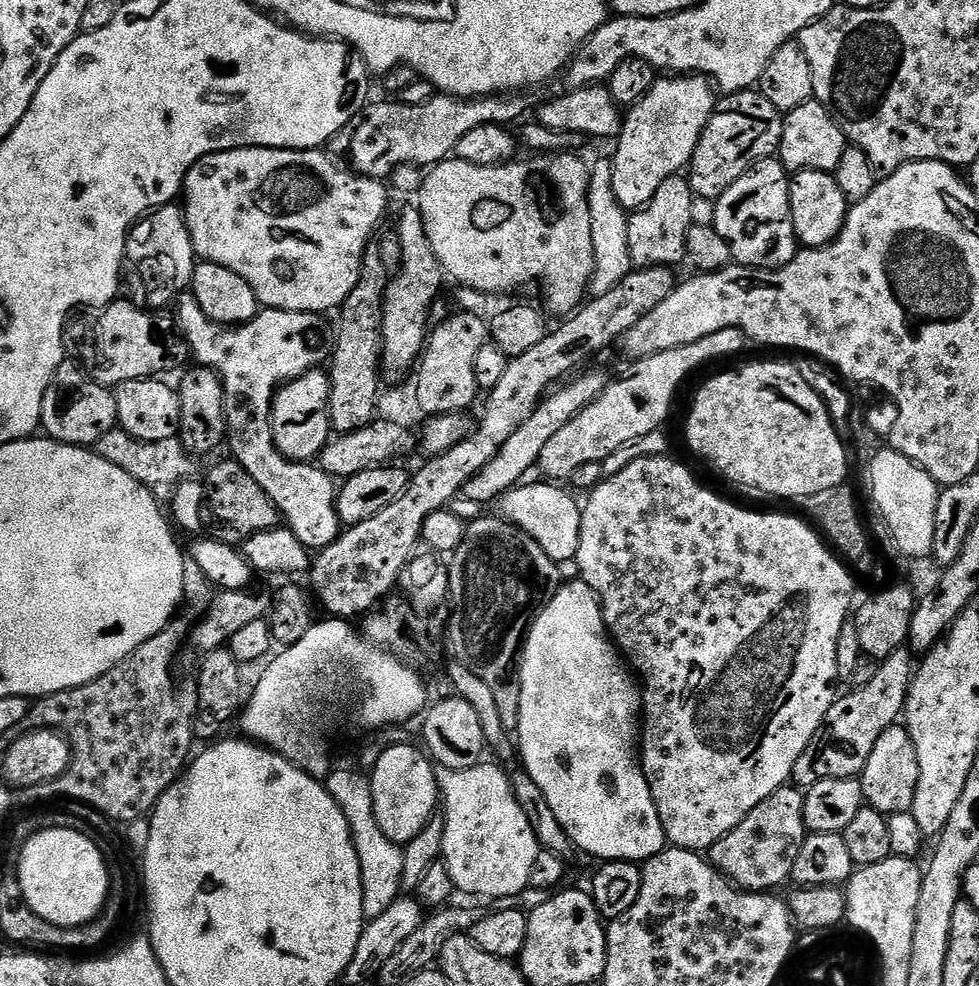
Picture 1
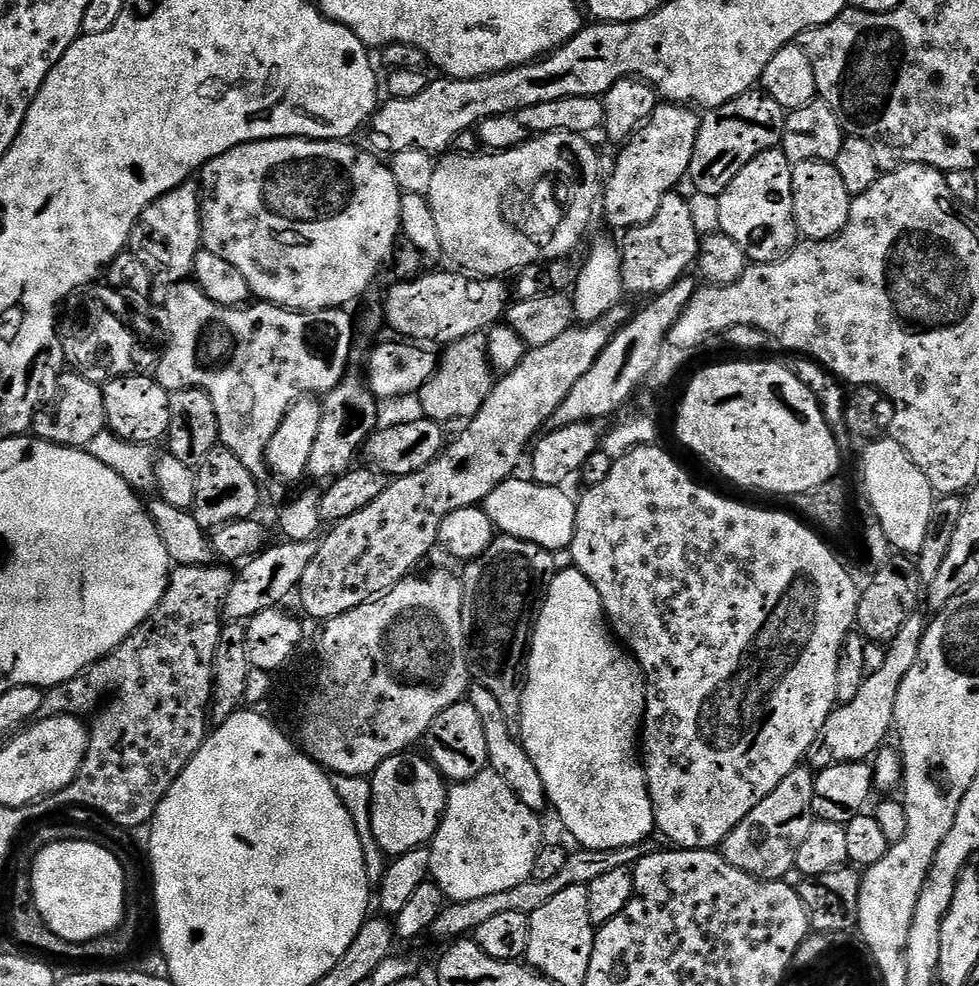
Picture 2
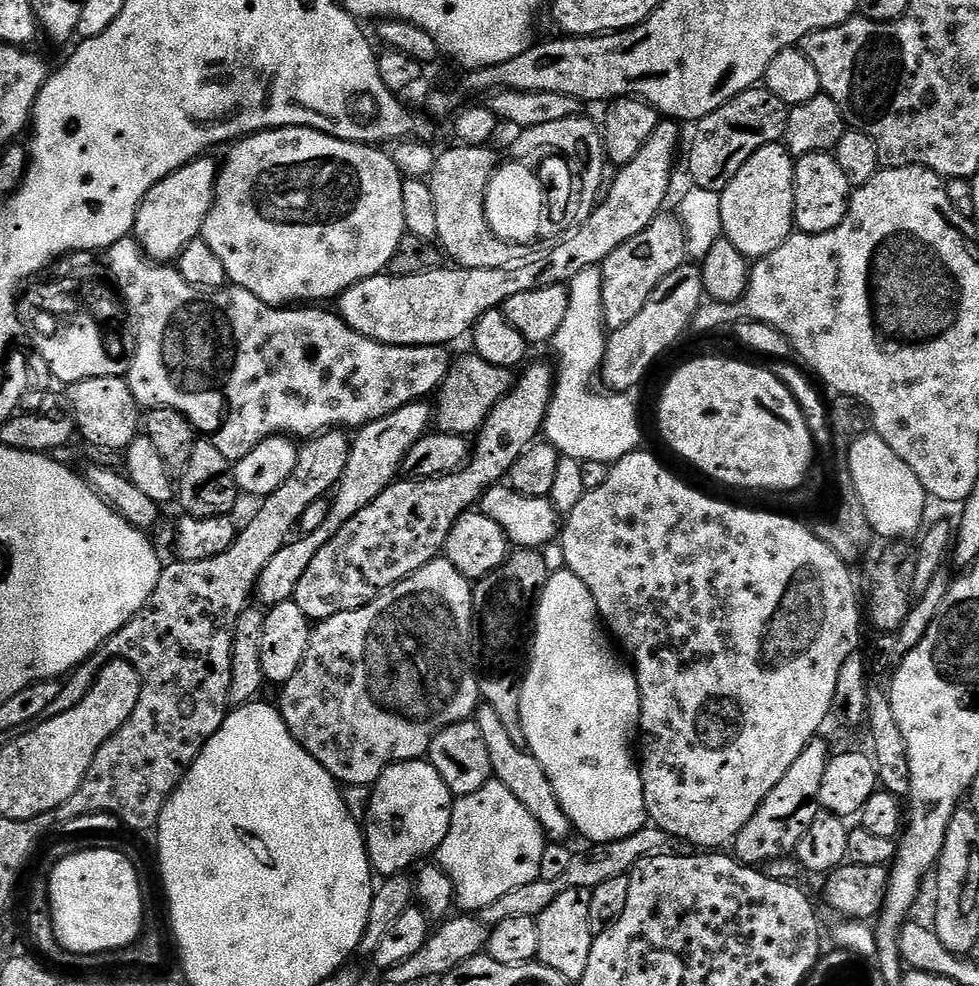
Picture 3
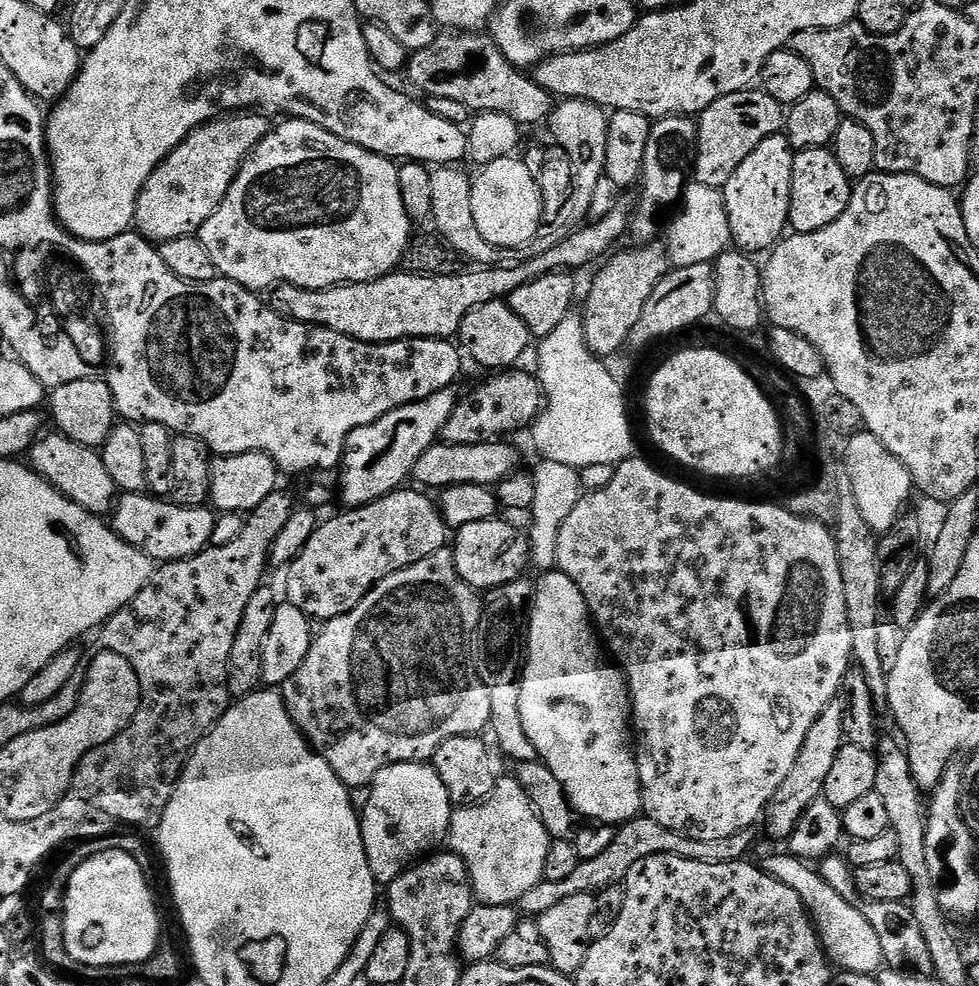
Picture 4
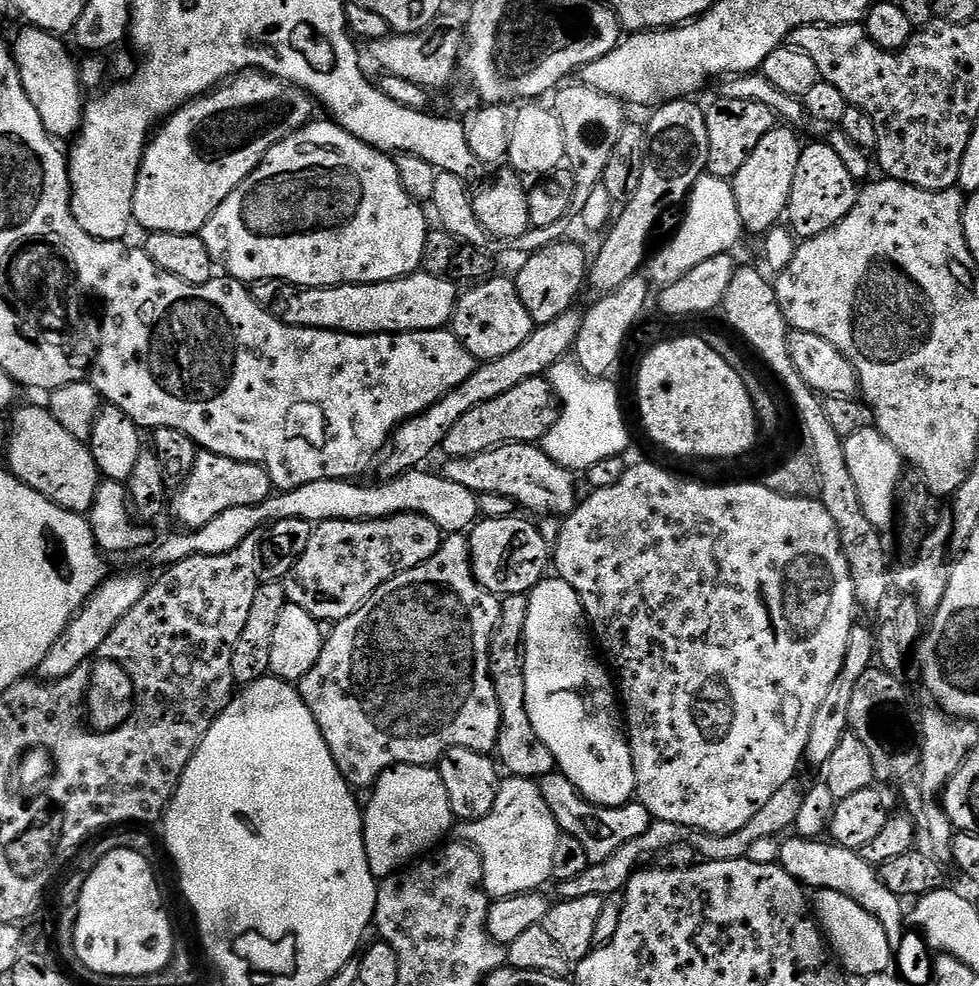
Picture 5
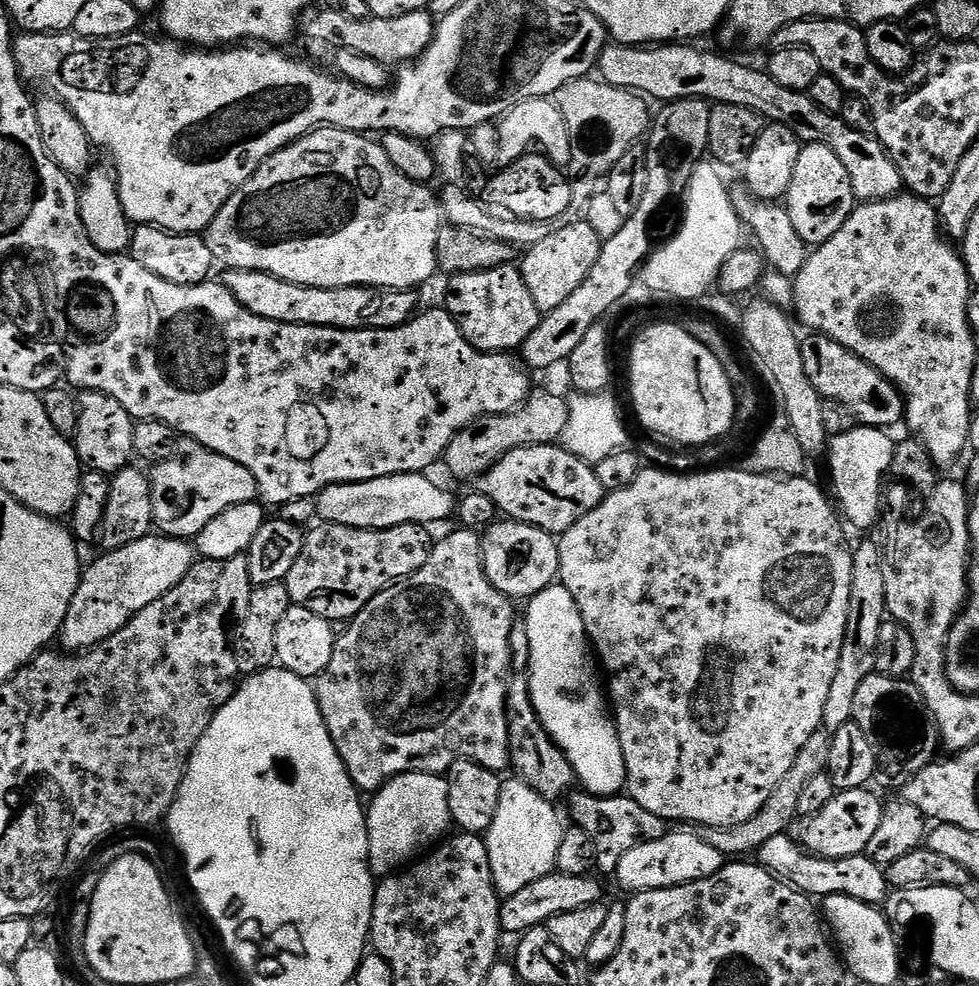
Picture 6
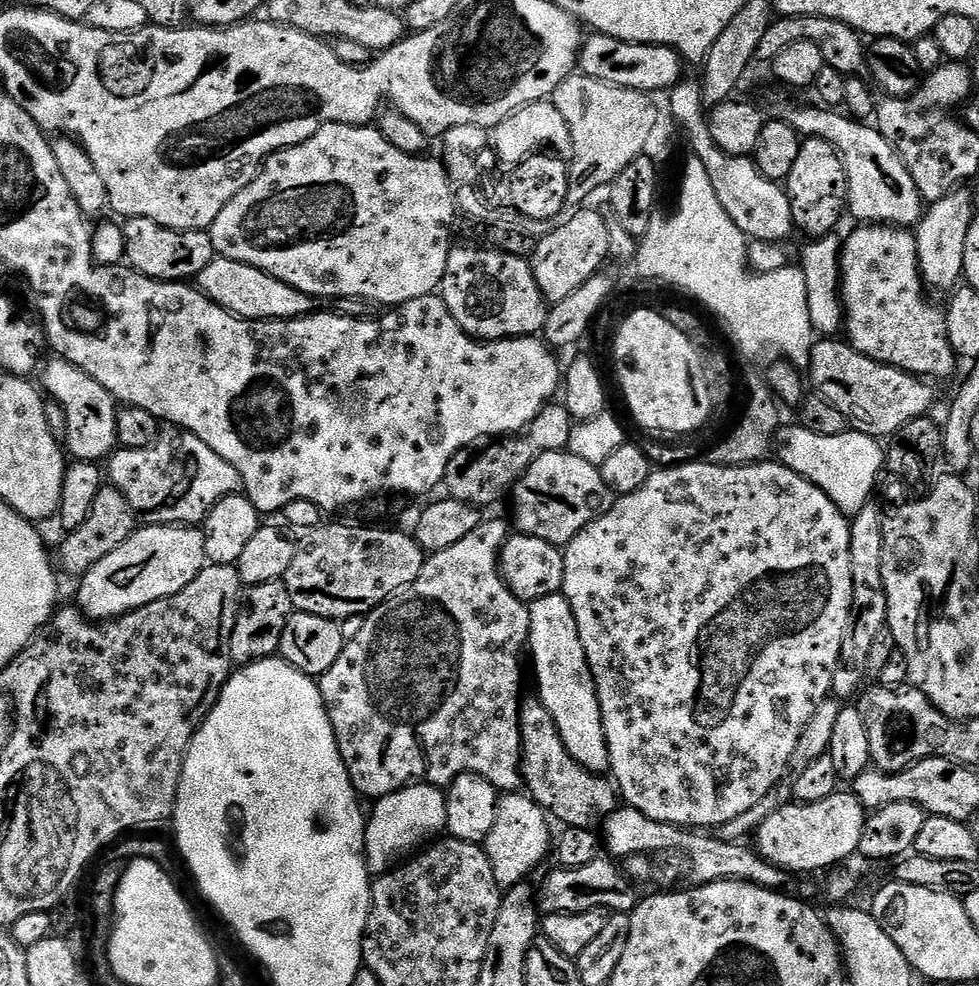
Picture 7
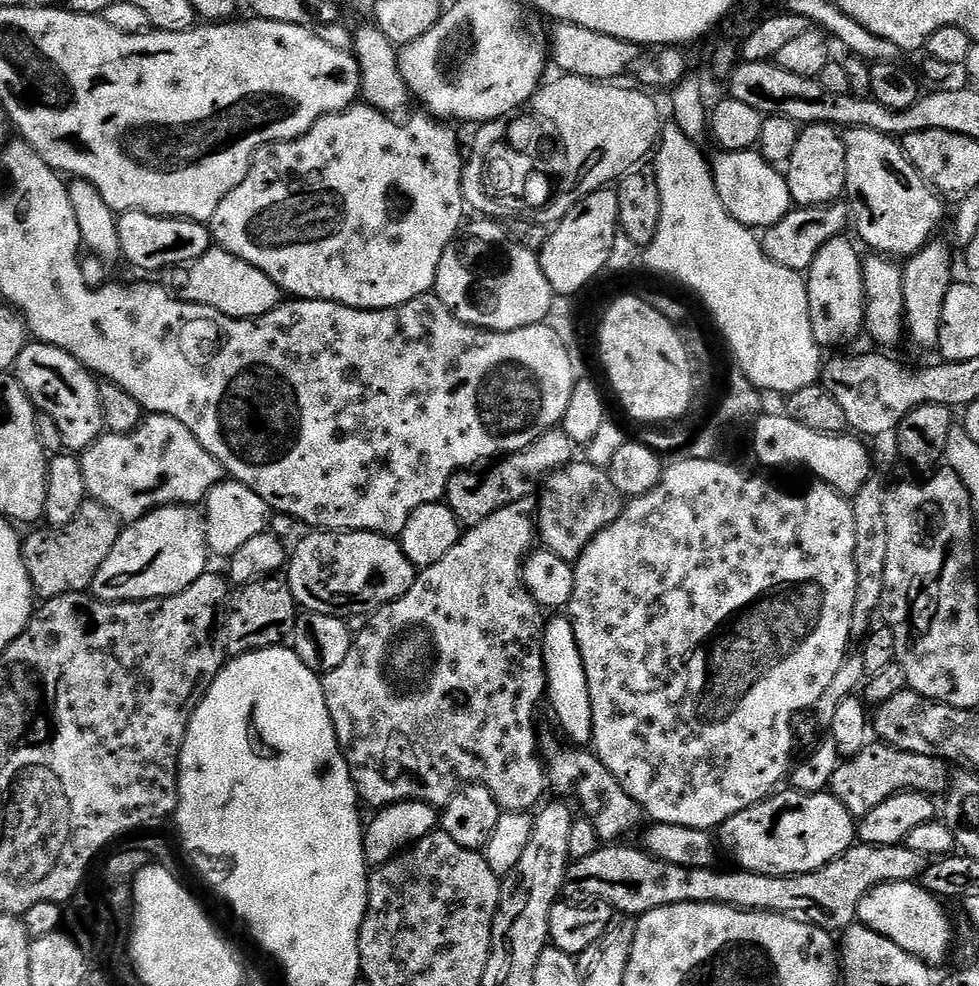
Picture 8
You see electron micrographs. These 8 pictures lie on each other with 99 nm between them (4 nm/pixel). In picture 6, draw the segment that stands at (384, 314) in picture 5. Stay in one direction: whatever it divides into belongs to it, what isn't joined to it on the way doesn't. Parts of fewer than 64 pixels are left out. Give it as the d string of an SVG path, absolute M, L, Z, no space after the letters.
M237 268L225 271L222 283L241 306L266 318L270 322L297 324L298 326L322 326L342 330L363 328L393 328L402 326L417 315L417 293L403 288L385 290L382 288L311 288L291 284L265 272L251 272Z

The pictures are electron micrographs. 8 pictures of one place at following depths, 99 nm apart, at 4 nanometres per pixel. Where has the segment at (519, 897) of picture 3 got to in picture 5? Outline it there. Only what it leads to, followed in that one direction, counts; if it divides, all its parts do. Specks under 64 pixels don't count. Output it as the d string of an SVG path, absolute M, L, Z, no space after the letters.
M799 779L786 782L786 786L782 786L782 790L776 791L774 798L770 798L770 802L766 802L766 806L762 806L762 810L758 810L758 814L754 814L754 818L750 818L750 822L746 822L746 826L742 826L742 830L734 830L734 834L715 836L714 834L699 832L693 828L683 828L674 822L653 820L646 830L646 834L642 834L642 838L634 838L634 842L626 842L626 846L618 846L618 850L614 850L614 854L610 854L610 858L606 858L597 864L589 864L586 870L582 870L582 874L578 874L569 880L559 881L555 885L557 897L560 900L573 900L574 898L594 898L595 896L606 897L610 894L623 892L624 887L628 884L628 879L632 877L633 872L637 871L638 865L641 863L639 860L643 856L652 856L655 852L668 852L671 848L678 847L680 843L689 844L700 855L697 857L701 861L730 862L731 860L743 860L751 853L748 851L755 844L760 844L763 840L768 840L771 836L786 831L787 828L789 831L795 825L798 818L798 809L802 806L802 798L805 793L805 789L800 788L800 783Z

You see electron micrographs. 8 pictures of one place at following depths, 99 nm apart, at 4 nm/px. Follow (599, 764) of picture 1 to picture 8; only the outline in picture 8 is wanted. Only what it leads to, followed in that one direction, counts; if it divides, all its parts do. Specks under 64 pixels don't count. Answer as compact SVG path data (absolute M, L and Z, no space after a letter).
M556 614L544 626L544 669L548 675L547 703L552 703L552 712L560 723L559 731L569 736L567 739L576 746L588 746L592 743L592 715L590 714L590 690L586 686L586 670L582 666L582 654L574 638L572 622L567 615Z

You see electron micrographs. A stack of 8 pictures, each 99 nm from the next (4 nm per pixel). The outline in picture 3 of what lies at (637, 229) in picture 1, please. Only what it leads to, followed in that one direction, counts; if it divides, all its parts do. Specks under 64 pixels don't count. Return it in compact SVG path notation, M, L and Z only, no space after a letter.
M661 214L642 230L630 242L622 242L610 258L602 265L604 281L602 282L602 302L604 303L604 323L615 330L626 326L635 316L642 314L642 306L654 294L654 290L668 274L674 274L689 259L688 235L679 215Z

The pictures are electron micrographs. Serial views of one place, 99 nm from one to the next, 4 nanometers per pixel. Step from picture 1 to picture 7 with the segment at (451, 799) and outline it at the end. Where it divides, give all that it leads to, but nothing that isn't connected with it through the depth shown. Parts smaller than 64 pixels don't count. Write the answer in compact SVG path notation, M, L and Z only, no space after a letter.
M527 794L501 795L498 806L498 818L494 818L494 830L490 830L488 839L482 847L488 853L494 866L494 878L498 878L501 889L507 890L516 884L523 884L528 875L543 862L549 859L550 849L554 844L553 833L548 833L550 817L547 812L532 801Z

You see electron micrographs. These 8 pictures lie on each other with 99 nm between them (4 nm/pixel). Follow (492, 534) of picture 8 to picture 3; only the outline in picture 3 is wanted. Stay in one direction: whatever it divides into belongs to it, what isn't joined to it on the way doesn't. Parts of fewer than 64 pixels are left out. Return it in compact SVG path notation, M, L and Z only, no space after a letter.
M437 558L430 561L422 570L410 574L393 588L375 596L371 602L361 608L355 608L342 614L334 614L330 618L319 621L313 627L310 646L306 646L306 658L302 658L302 666L294 670L294 678L290 678L279 689L278 707L280 717L286 722L292 737L298 741L341 785L376 783L377 778L391 764L403 760L419 760L425 755L430 742L446 726L454 726L463 720L473 719L476 709L482 703L480 694L480 678L474 667L474 645L472 642L472 590L468 581L447 558Z

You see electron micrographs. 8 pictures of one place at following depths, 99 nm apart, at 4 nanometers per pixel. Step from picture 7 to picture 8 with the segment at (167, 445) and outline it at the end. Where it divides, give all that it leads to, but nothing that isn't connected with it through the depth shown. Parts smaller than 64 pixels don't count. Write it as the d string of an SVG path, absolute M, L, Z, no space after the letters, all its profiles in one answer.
M145 415L142 423L130 434L105 434L80 456L82 478L86 478L89 497L110 510L121 522L140 520L156 508L172 504L196 506L204 502L209 490L225 479L226 473L214 457L178 422L169 416Z

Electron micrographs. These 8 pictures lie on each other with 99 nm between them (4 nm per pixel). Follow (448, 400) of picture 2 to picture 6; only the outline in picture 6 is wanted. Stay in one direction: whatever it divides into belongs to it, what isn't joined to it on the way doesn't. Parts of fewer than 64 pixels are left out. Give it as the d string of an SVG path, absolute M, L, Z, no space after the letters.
M544 388L538 389L537 392L536 389L529 391L524 403L514 411L483 416L462 429L444 451L443 467L448 467L449 474L456 480L475 481L494 467L506 454L510 454L510 450L557 443L563 437L569 418L568 401L563 395L555 396Z

